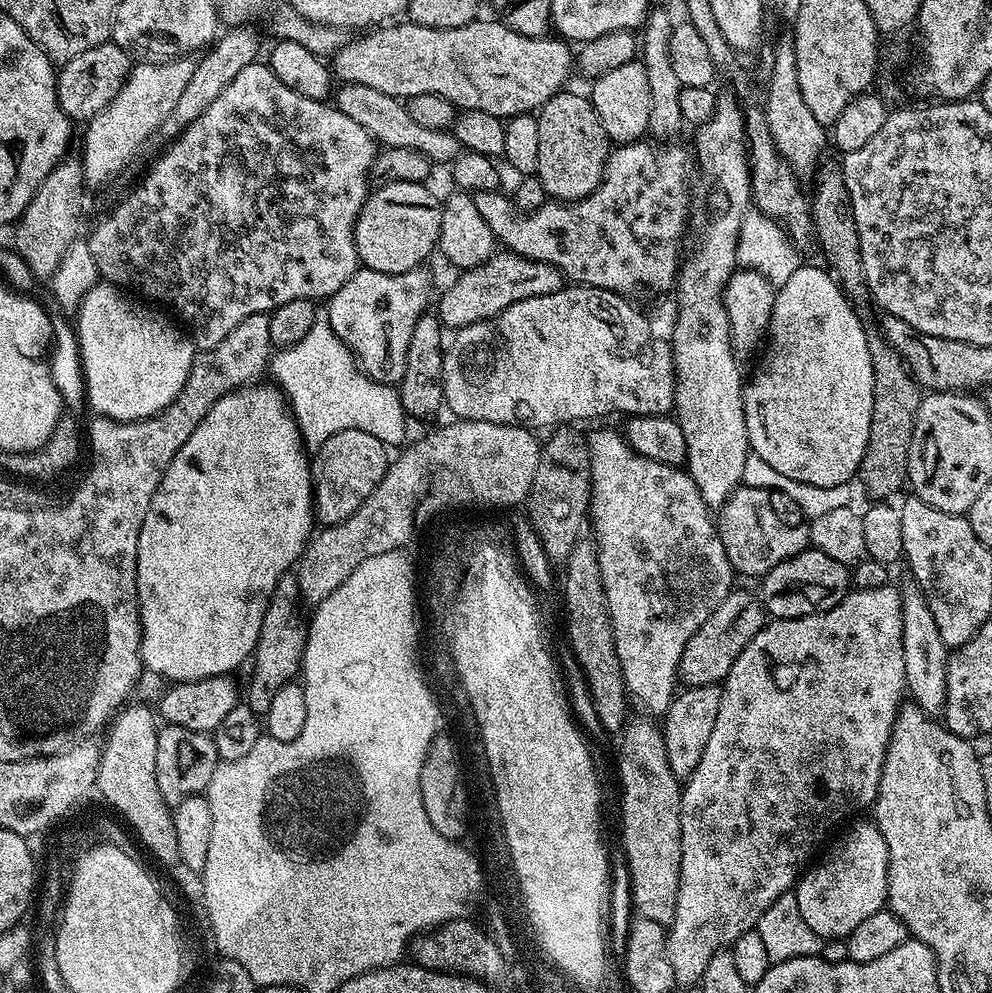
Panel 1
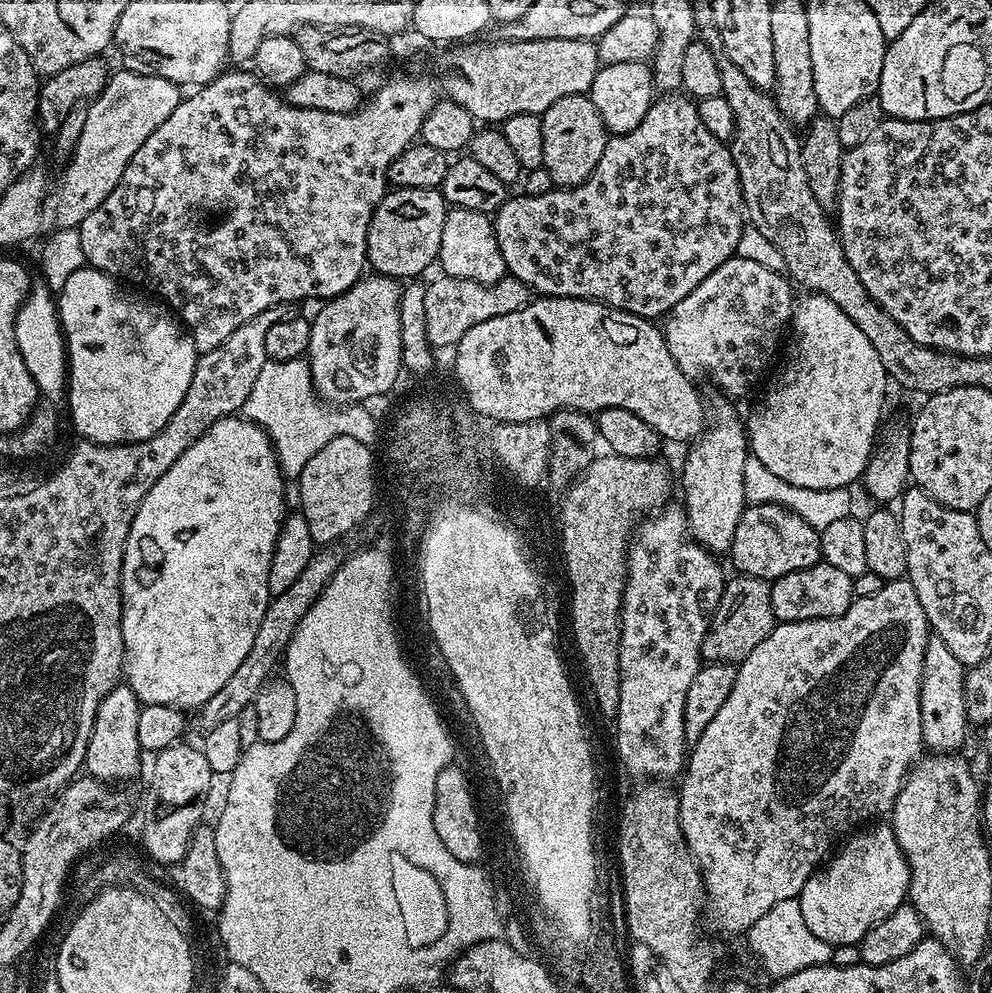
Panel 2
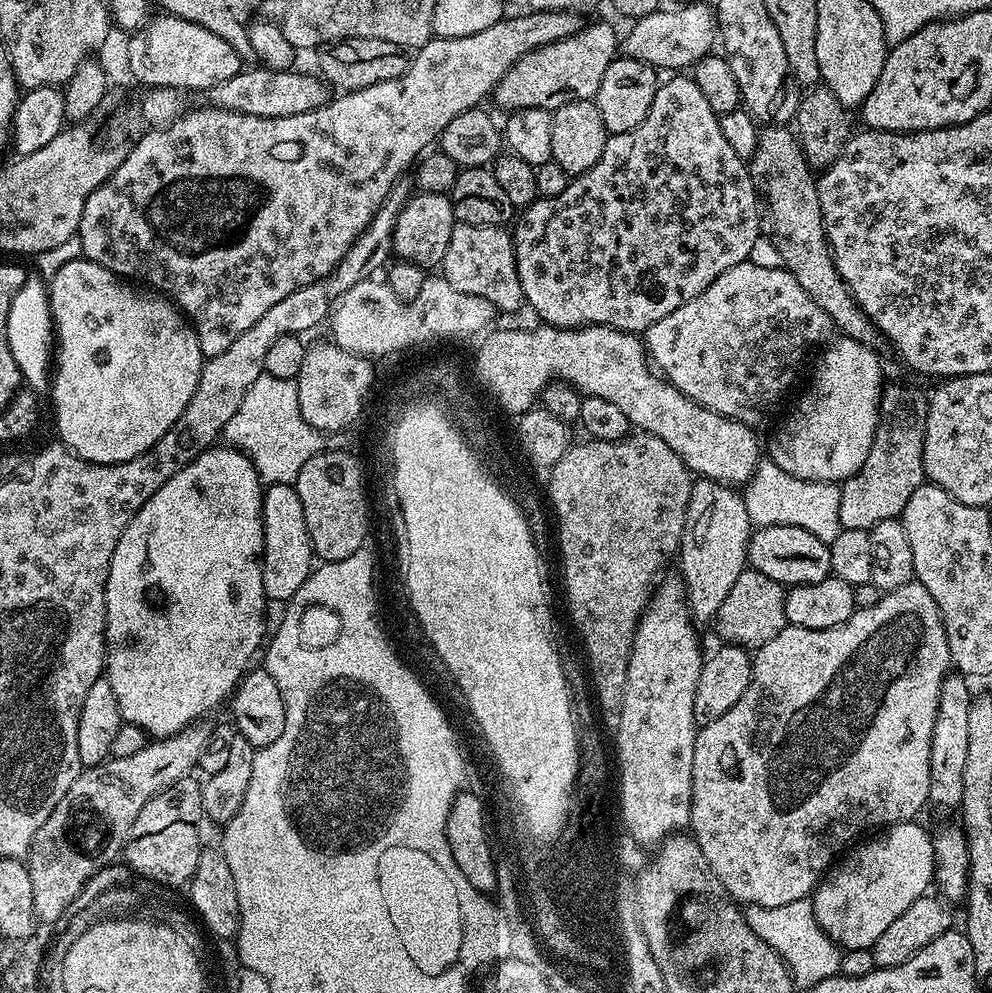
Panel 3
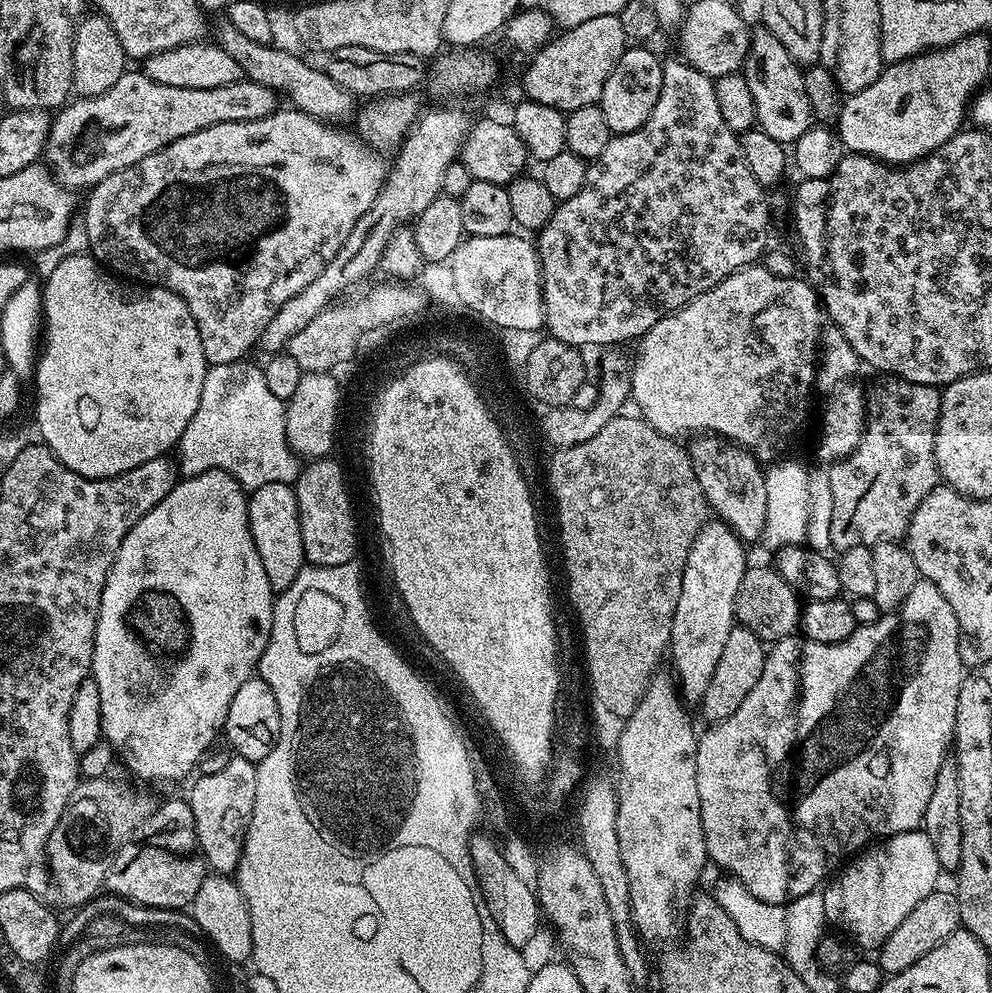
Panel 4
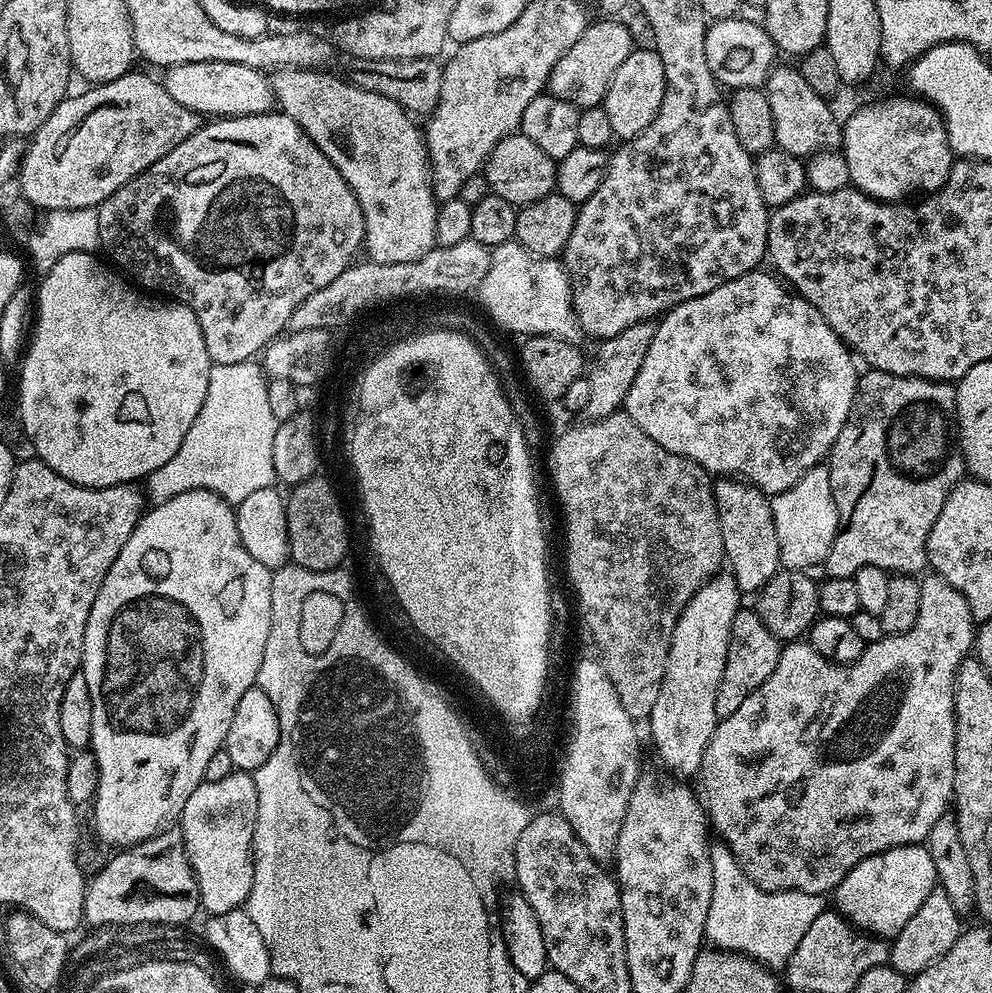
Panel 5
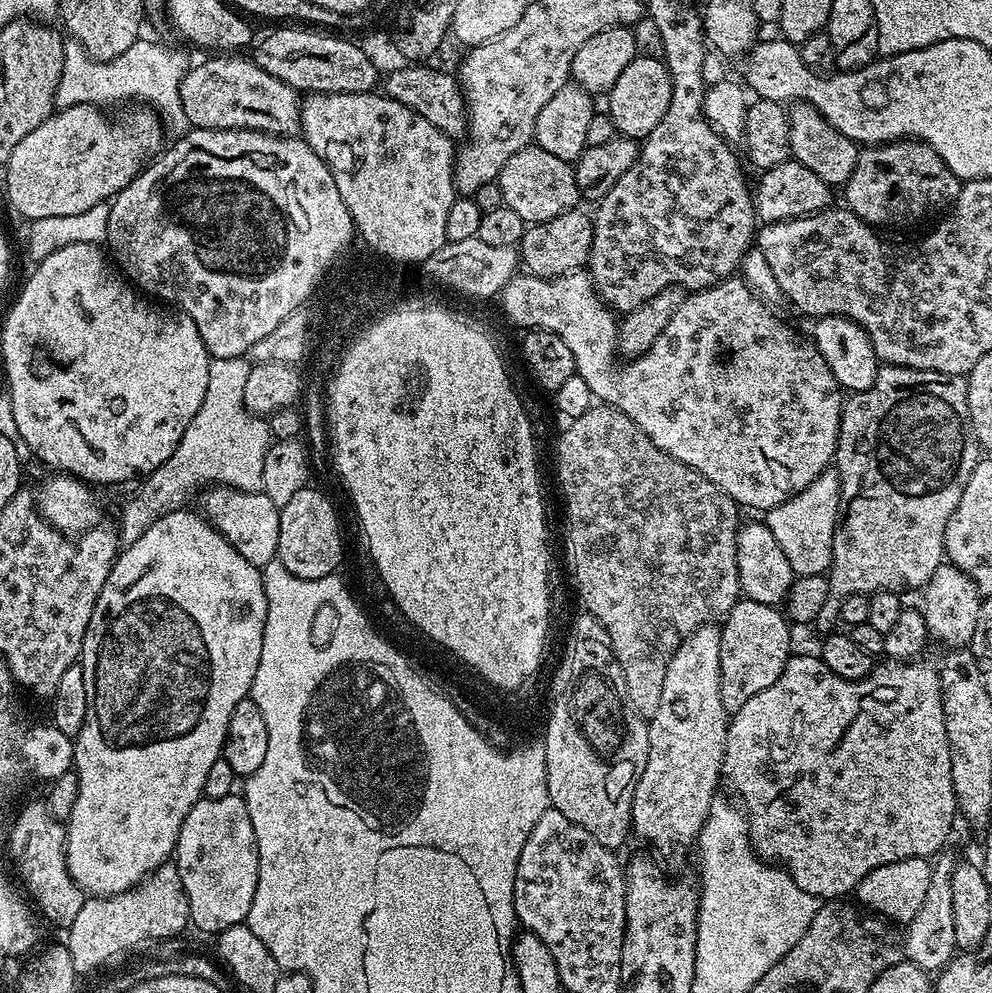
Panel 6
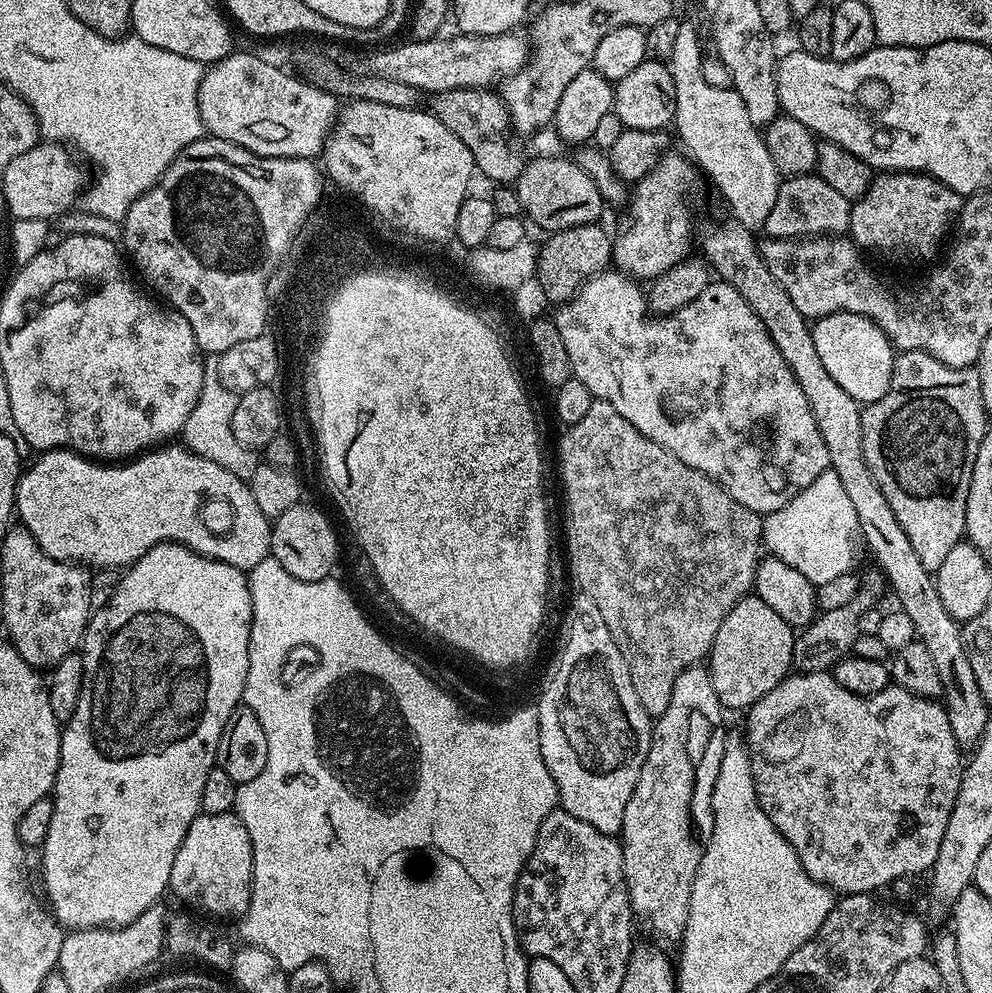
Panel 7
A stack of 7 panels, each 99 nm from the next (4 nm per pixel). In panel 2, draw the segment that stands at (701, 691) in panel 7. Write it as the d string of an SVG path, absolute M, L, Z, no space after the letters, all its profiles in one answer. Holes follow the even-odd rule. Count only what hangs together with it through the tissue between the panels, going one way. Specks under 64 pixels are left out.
M720 404L716 408L716 417L711 417L710 423L701 431L700 435L696 437L695 440L691 441L690 447L687 449L688 461L684 464L684 469L681 470L680 476L678 472L678 484L684 487L684 500L682 499L682 507L684 513L688 515L688 528L692 532L694 539L701 544L703 548L708 549L709 552L713 554L721 554L720 552L727 553L732 547L734 542L734 530L738 530L738 522L742 518L746 507L746 501L744 498L744 475L746 474L746 458L750 455L750 449L748 446L748 433L746 431L746 424L743 419L740 420L736 417L736 412L728 404Z

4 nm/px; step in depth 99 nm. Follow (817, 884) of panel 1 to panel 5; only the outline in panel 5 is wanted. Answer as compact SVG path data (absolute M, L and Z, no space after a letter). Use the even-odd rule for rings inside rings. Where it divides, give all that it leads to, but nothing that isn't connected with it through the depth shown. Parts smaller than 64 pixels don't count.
M924 844L898 846L858 862L858 866L854 866L854 870L850 870L836 887L834 908L860 931L891 938L910 922L910 917L922 902L926 902L937 884L934 858L930 858Z

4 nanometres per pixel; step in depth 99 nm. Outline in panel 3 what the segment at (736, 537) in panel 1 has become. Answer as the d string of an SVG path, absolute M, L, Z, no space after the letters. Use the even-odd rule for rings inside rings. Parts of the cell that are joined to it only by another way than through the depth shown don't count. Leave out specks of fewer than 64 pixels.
M798 526L756 528L748 541L748 564L766 574L766 578L774 578L774 582L785 586L817 584L832 575L828 545L822 542L822 538L814 538L810 530Z

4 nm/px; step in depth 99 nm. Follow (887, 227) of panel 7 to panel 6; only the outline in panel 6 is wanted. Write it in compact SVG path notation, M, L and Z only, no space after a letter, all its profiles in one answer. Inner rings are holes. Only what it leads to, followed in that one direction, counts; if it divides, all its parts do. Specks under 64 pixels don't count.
M906 139L893 140L890 144L877 144L868 146L861 151L858 162L854 168L854 174L843 185L843 203L858 218L862 218L867 224L881 226L880 224L912 224L939 208L947 209L956 203L960 193L961 181L946 166L946 162L937 152L922 140Z

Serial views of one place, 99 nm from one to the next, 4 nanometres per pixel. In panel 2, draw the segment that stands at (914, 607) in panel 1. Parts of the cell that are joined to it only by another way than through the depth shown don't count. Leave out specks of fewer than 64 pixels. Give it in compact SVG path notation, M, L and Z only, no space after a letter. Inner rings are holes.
M935 634L929 635L926 654L922 658L922 682L920 683L920 709L922 710L922 738L925 749L936 754L956 754L961 751L970 725L964 697L964 673L966 665L954 658L946 642Z

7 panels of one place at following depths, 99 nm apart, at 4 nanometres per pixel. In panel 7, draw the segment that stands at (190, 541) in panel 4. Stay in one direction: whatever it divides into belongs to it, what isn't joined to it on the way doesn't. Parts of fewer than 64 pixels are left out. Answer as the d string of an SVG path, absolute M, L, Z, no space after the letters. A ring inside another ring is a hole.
M165 542L154 546L146 554L142 554L142 558L130 565L123 573L124 576L120 580L120 585L112 592L112 597L105 602L104 605L97 607L93 611L91 620L88 621L88 628L84 631L82 641L82 655L84 658L84 681L82 682L82 694L78 698L78 710L74 710L74 714L63 725L60 733L60 765L56 776L56 785L54 787L53 818L50 820L49 832L46 834L40 856L40 872L44 875L44 892L48 895L47 903L50 905L50 911L57 921L65 929L75 930L78 928L107 928L109 926L119 926L121 924L129 924L134 922L134 918L138 918L143 912L157 903L156 900L160 895L169 891L170 872L173 869L175 855L178 854L179 847L182 846L183 839L186 838L186 832L190 829L191 823L194 822L196 816L201 814L200 799L202 798L202 786L206 786L206 774L210 774L210 770L216 767L216 747L222 738L222 730L226 730L226 718L230 718L230 714L234 714L236 708L241 707L244 699L244 687L246 686L246 674L250 666L250 654L248 647L250 646L250 626L252 625L252 599L250 598L250 590L248 589L248 577L243 571L234 566L230 566L221 560L212 560L208 556L198 554L194 549L187 548L184 544L173 544Z

